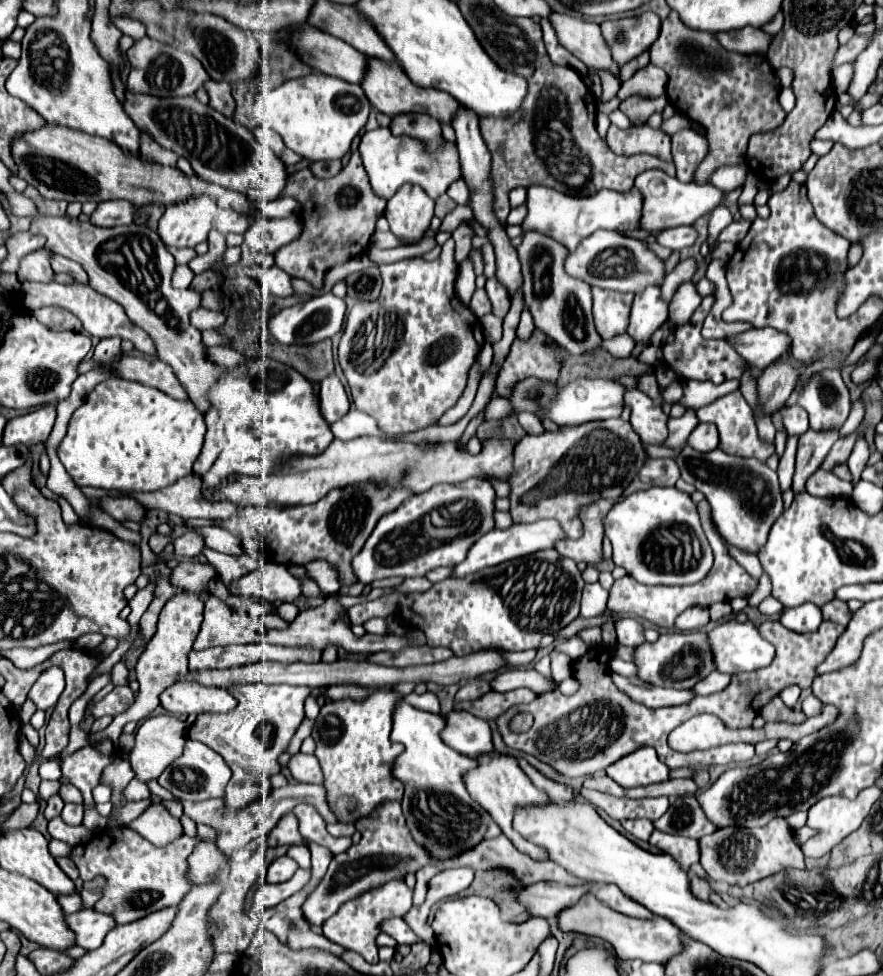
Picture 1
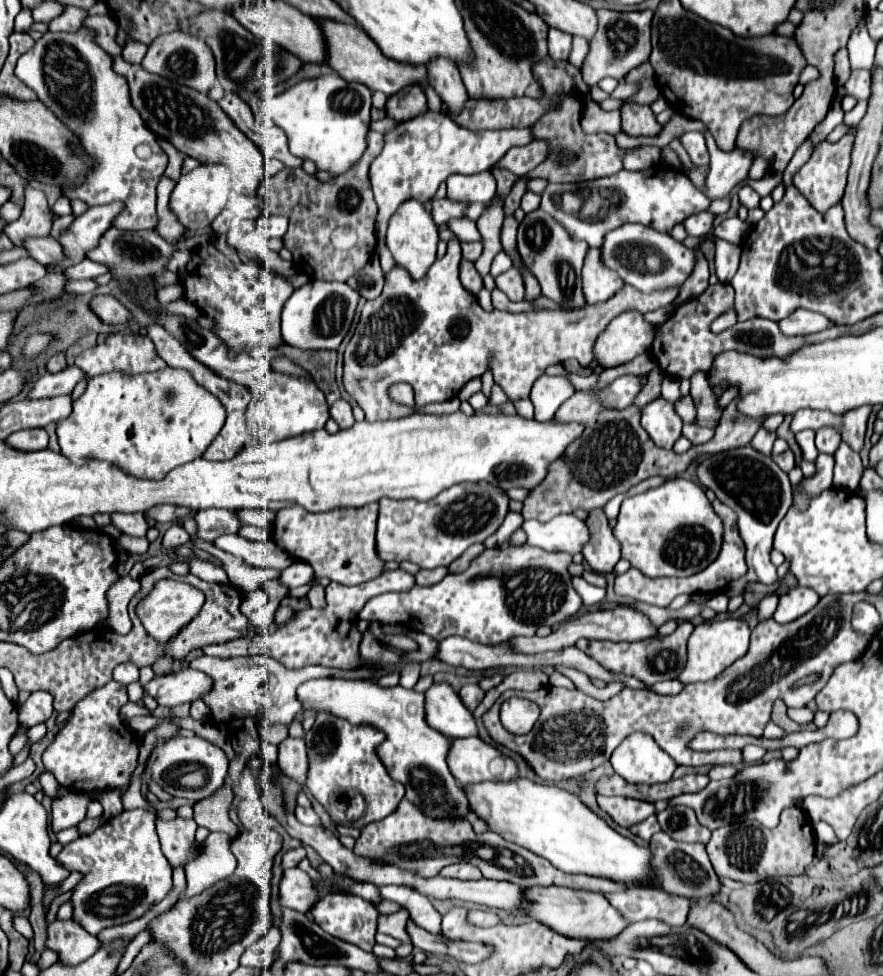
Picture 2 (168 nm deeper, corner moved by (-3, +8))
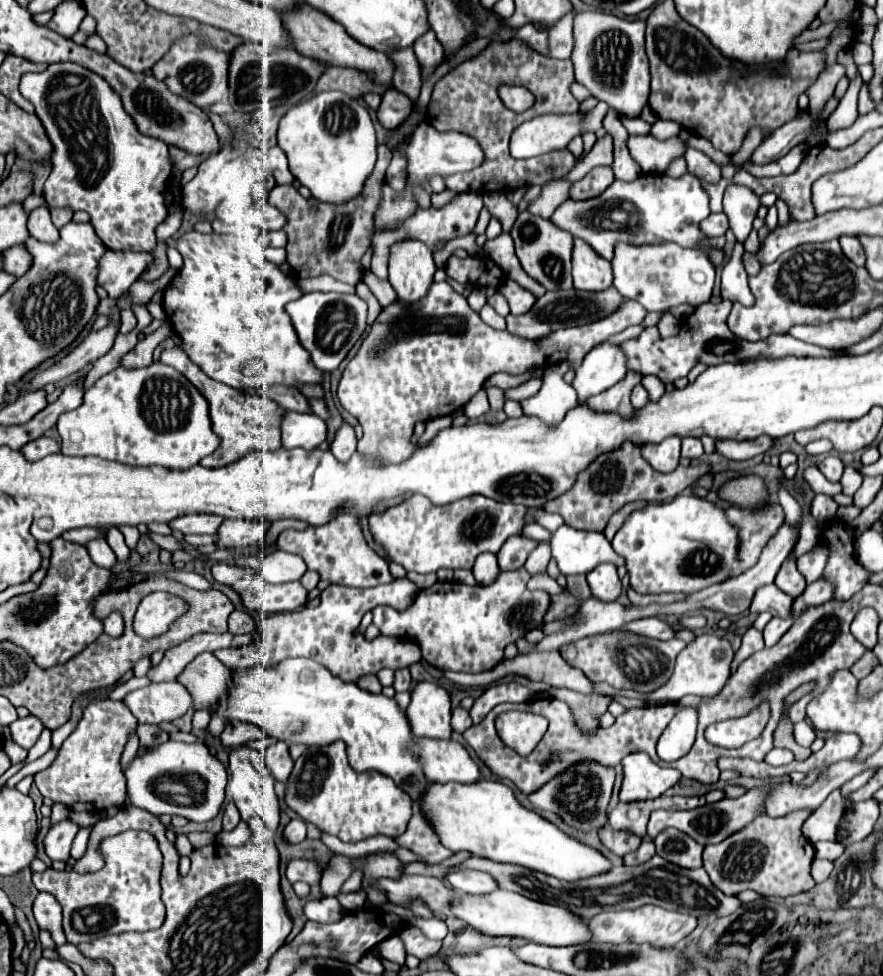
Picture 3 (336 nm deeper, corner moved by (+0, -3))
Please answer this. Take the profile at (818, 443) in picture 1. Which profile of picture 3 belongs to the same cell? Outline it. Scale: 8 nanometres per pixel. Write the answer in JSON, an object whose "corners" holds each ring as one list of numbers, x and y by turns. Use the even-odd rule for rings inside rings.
{"corners":[[816,440,816,442,810,442,806,448,806,454,810,456,818,456,818,454,828,454,832,450,832,442,830,440]]}

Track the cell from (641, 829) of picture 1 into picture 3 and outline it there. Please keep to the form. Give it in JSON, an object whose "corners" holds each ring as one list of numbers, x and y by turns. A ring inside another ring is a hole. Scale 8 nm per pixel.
{"corners":[[642,840,640,848,638,848,636,852,632,852,632,854,626,854,626,856,624,856,624,862,626,862,628,866,636,866,636,864,642,864,642,862,650,860,654,854,656,854,654,842,652,842,652,840]]}

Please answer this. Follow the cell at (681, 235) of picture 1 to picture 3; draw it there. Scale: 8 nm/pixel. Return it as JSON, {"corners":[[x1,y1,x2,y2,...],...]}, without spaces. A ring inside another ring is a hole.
{"corners":[[724,212,720,214,710,214,706,220,700,222,700,230,704,232,704,236,708,238,716,238,716,236,724,236,728,230,728,218]]}

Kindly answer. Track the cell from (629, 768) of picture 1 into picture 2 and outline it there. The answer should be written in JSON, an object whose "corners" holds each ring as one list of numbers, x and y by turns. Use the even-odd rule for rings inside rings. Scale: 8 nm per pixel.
{"corners":[[633,733,613,751,611,765,627,783,665,783,677,763,647,733]]}

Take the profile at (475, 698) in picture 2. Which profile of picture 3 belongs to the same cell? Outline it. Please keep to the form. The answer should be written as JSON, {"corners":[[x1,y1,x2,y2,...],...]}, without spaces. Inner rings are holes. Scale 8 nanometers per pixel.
{"corners":[[458,706,452,710,452,729,456,732,464,732,472,726,472,719,470,718,469,711]]}

